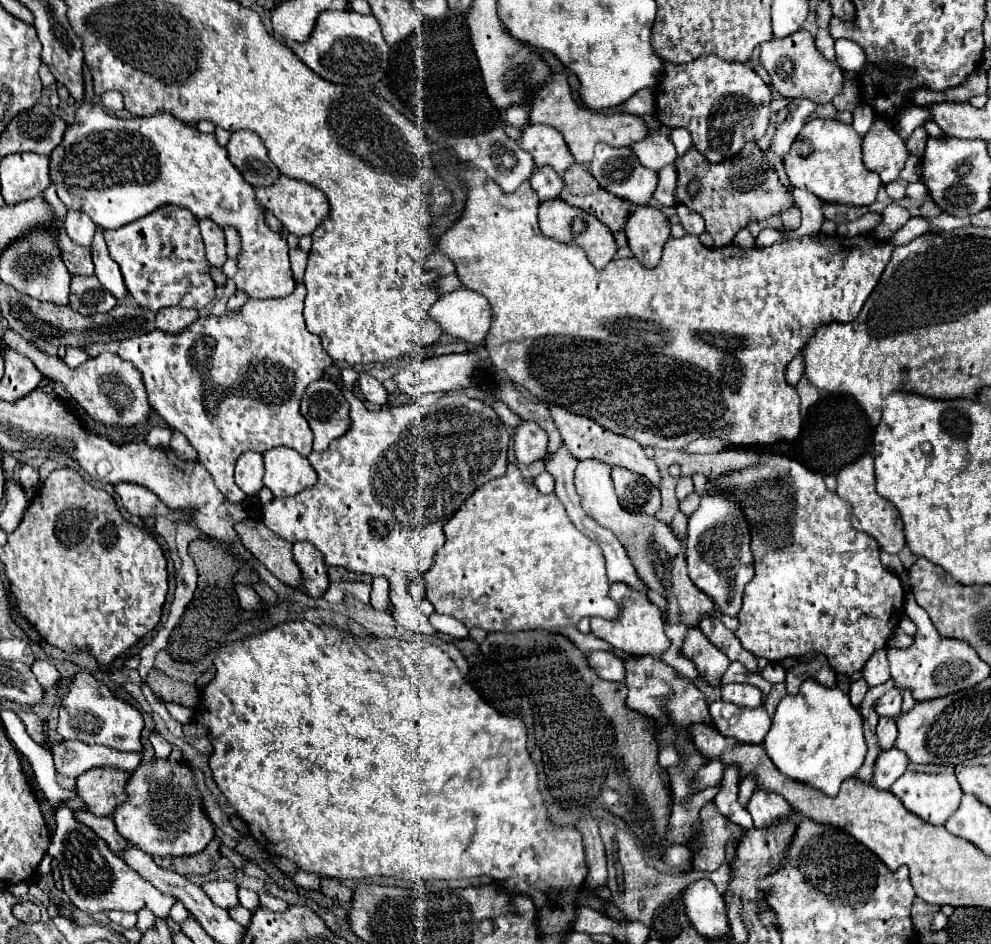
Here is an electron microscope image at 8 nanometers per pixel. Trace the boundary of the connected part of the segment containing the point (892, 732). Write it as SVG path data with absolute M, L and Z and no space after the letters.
M879 718L879 724L877 724L877 738L879 738L879 744L883 750L889 750L893 748L895 744L895 738L897 738L897 724L893 718Z

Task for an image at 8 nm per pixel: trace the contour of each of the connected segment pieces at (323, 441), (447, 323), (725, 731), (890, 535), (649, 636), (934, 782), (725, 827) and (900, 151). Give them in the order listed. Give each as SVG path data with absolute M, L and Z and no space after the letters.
M317 380L301 398L301 414L313 430L313 450L323 452L327 446L347 432L349 404L331 380Z
M461 286L433 304L431 318L441 324L443 332L479 346L491 328L493 314L485 296Z
M717 700L709 704L709 712L715 728L723 736L733 736L747 744L761 744L771 726L771 718L763 706L741 708L725 700Z
M871 454L859 458L853 464L847 464L837 474L837 494L849 502L851 524L855 530L873 536L879 542L879 546L889 554L899 554L903 550L903 546L905 546L903 522L901 522L897 508L875 492L875 472L873 472L873 456Z
M613 582L609 588L609 596L619 606L619 616L615 620L603 620L603 618L591 618L591 634L595 634L601 640L607 640L613 648L631 654L631 656L655 656L661 658L663 652L669 648L669 640L663 630L663 614L661 610L639 590L629 588L623 582Z
M905 772L893 786L891 792L895 792L897 798L901 798L903 806L913 812L915 816L923 818L929 824L945 824L949 816L959 806L959 800L963 796L955 774L919 774L919 772Z
M707 802L701 808L701 820L703 820L703 832L697 838L699 852L695 854L693 868L701 872L713 872L721 864L725 864L725 844L727 840L743 838L743 830L729 822L713 802Z
M875 118L871 130L863 138L863 162L867 170L877 172L887 184L897 180L907 158L909 150L905 140L895 132L893 124L885 118Z

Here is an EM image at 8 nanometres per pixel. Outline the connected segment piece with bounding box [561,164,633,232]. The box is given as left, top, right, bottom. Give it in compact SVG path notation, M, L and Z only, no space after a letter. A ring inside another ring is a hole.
M573 164L571 170L563 176L565 188L561 192L561 200L567 204L575 204L585 212L597 216L611 232L623 230L629 214L633 212L633 204L599 188L593 176L585 170L583 164Z

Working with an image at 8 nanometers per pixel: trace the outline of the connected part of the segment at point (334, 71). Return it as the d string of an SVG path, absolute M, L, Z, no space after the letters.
M353 10L319 14L311 36L305 42L283 40L315 74L347 86L373 86L389 66L389 46L381 36L381 28L373 16L363 16Z

